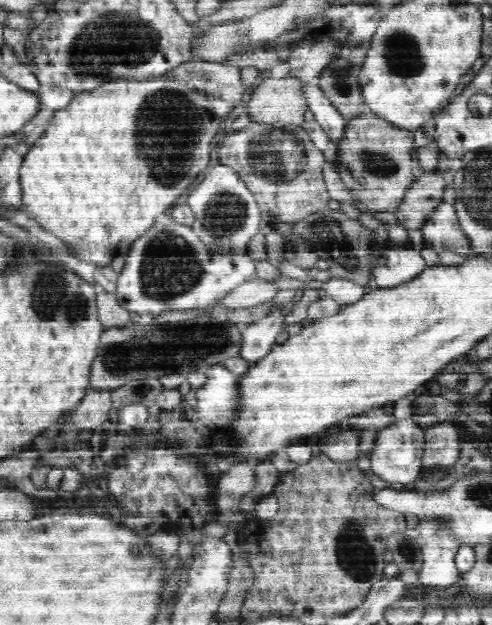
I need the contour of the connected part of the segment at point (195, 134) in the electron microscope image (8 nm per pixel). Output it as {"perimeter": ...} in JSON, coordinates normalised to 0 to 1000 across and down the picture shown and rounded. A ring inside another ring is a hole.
{"perimeter":[[[333,123],[240,126],[191,146],[154,149],[138,171],[112,176],[93,213],[45,258],[45,333],[69,344],[85,366],[122,379],[167,418],[215,427],[232,411],[256,408],[270,386],[311,363],[321,344],[337,341],[423,264],[427,229],[447,200],[427,155],[390,146],[374,130]]]}

